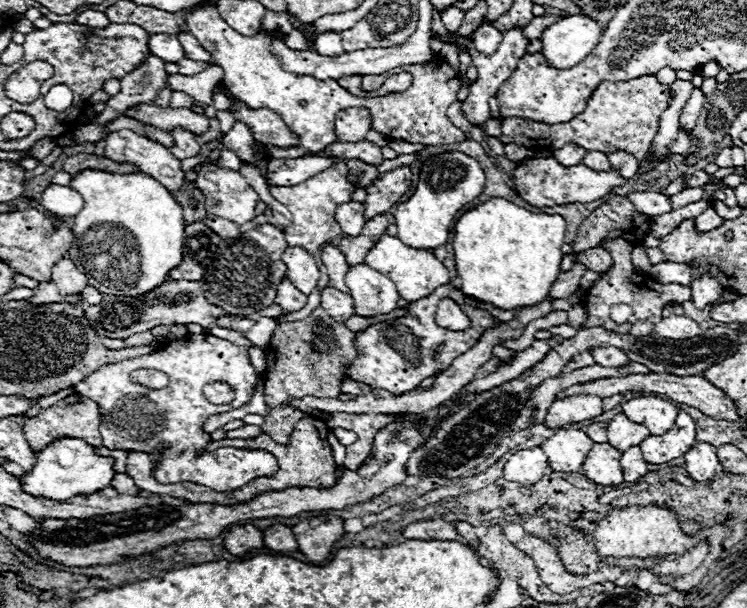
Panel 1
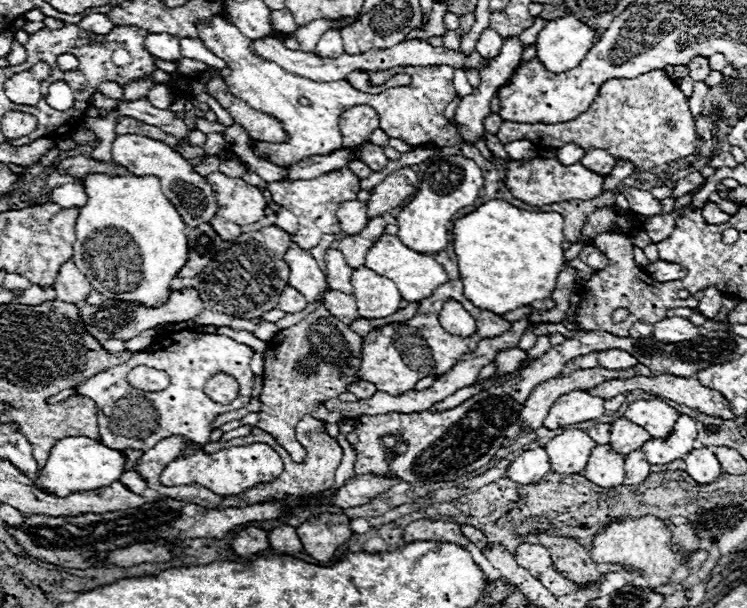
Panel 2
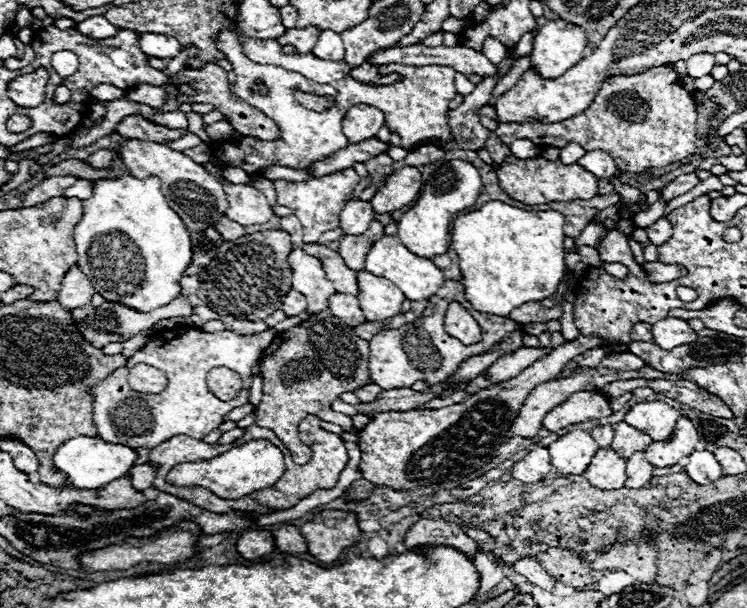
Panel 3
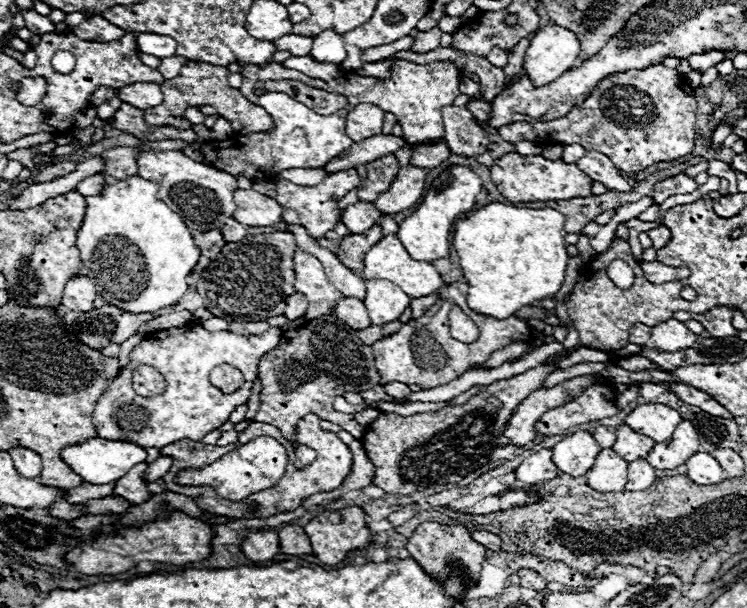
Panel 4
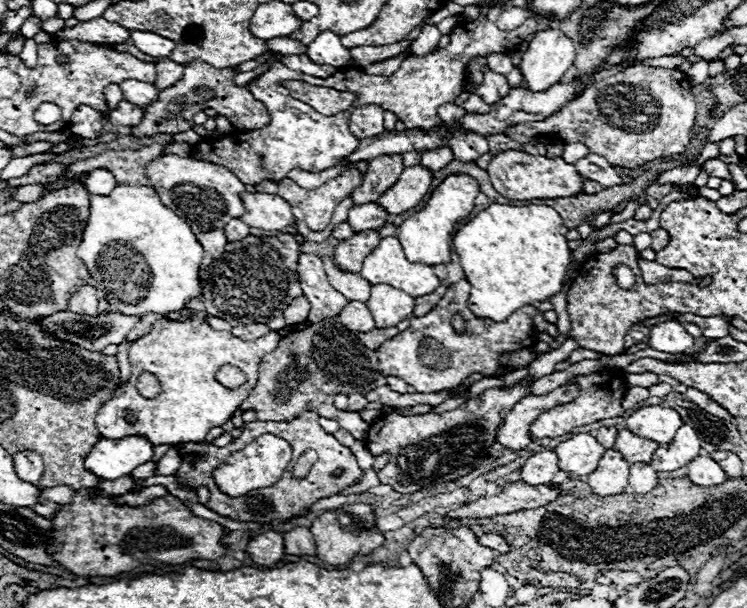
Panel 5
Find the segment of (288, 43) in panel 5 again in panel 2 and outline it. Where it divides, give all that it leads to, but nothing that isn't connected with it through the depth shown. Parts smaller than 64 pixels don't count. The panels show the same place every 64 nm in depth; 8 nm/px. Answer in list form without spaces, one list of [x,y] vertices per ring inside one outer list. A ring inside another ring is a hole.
[[[342,18],[340,22],[336,22],[336,20],[314,20],[314,22],[310,22],[310,24],[306,24],[306,26],[300,26],[294,34],[290,34],[290,36],[294,36],[298,42],[300,42],[300,48],[304,50],[304,52],[314,52],[314,46],[316,46],[316,42],[320,40],[320,36],[326,32],[326,30],[342,30],[344,26],[348,26],[348,24],[354,24],[356,20],[354,18]]]

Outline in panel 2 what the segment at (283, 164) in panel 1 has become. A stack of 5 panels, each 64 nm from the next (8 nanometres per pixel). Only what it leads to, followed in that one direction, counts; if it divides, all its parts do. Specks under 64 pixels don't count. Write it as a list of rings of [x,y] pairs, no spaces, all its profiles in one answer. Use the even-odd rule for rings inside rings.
[[[336,150],[328,156],[310,156],[310,158],[304,158],[300,162],[294,162],[292,166],[286,168],[286,174],[288,174],[288,180],[294,182],[294,180],[310,180],[310,178],[316,178],[320,174],[326,174],[326,172],[332,172],[336,168],[342,168],[342,166],[348,166],[350,160],[354,160],[356,156],[350,154],[350,150]]]

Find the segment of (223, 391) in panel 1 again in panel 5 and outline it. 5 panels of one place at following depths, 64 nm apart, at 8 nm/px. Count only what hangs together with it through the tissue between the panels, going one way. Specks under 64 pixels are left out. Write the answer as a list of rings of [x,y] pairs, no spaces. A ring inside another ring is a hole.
[[[222,366],[222,368],[216,372],[216,380],[218,380],[222,386],[234,389],[243,385],[246,378],[245,374],[239,368],[234,366]]]

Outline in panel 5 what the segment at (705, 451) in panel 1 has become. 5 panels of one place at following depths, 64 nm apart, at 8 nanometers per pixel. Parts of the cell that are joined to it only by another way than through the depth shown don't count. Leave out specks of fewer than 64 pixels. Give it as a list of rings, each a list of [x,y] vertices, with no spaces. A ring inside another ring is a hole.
[[[696,456],[688,462],[688,478],[698,486],[718,486],[728,480],[728,474],[710,456]]]

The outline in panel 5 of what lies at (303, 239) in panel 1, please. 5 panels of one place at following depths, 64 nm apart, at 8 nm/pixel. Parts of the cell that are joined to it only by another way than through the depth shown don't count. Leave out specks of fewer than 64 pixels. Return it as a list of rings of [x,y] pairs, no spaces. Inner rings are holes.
[[[356,168],[344,170],[340,176],[328,180],[320,188],[300,188],[290,178],[278,182],[278,196],[282,196],[298,220],[302,220],[312,232],[322,232],[334,214],[340,200],[352,194],[362,184],[362,174]]]

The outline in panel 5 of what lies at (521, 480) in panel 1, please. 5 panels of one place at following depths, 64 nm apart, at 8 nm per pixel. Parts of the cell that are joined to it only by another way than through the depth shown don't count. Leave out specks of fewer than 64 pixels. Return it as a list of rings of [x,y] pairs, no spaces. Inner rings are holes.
[[[552,450],[536,452],[520,468],[520,480],[524,480],[530,486],[540,486],[540,484],[548,486],[548,484],[552,484],[552,478],[558,470],[560,470],[558,456]]]

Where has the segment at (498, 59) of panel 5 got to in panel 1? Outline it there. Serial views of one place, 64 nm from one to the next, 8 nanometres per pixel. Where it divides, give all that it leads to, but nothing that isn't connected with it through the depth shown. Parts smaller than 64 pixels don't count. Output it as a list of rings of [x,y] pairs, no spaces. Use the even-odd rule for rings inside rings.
[[[488,22],[472,32],[472,42],[476,44],[476,48],[480,48],[480,52],[494,52],[500,40],[502,40],[502,32]]]

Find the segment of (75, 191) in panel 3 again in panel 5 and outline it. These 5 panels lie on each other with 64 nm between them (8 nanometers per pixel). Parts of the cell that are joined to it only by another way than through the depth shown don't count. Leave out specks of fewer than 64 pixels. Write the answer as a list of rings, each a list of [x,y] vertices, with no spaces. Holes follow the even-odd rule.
[[[94,170],[84,180],[84,188],[90,194],[108,194],[116,184],[118,182],[114,180],[114,176],[108,170]]]

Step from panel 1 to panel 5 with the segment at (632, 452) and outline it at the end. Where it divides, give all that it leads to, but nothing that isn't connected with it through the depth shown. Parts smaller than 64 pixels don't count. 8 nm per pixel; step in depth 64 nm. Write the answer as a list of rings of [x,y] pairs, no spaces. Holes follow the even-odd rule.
[[[636,462],[630,466],[630,480],[628,480],[628,494],[646,494],[652,492],[658,484],[656,470],[646,462]]]

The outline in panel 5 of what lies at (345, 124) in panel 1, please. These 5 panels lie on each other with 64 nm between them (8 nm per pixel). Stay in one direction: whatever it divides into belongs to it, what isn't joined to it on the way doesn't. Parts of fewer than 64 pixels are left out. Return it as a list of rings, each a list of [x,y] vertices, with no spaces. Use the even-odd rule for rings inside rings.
[[[376,104],[360,106],[350,112],[350,132],[362,140],[370,136],[378,136],[384,132],[384,110]]]

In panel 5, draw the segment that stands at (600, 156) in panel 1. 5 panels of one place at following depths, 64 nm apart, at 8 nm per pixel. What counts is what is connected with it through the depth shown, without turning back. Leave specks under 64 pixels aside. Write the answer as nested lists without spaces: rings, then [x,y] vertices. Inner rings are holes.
[[[588,154],[586,158],[578,160],[576,162],[576,168],[578,172],[588,178],[588,180],[594,180],[594,182],[600,182],[604,188],[610,188],[610,186],[618,186],[618,184],[624,184],[622,178],[616,174],[616,170],[612,168],[612,164],[602,158],[600,154]]]

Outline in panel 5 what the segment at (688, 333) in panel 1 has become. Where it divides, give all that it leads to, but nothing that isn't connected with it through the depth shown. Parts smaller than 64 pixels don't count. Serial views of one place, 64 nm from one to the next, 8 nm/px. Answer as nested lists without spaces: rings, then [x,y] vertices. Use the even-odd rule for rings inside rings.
[[[668,320],[650,328],[648,344],[666,354],[682,354],[694,348],[694,336],[690,336],[678,320]]]

